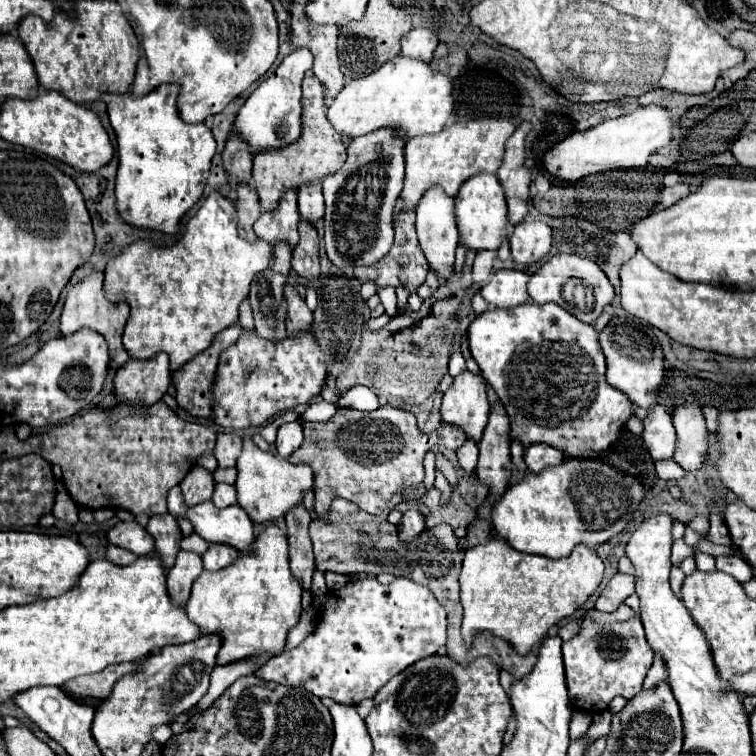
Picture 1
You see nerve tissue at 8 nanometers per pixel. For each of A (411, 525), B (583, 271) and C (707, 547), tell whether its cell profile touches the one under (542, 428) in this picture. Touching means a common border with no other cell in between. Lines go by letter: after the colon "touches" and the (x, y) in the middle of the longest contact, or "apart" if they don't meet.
A: apart
B: touches (562, 308)
C: apart

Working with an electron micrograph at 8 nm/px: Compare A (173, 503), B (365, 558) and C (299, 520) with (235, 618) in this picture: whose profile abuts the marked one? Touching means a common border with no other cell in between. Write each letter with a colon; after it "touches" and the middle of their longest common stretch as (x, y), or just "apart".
A: touches (249, 546)
B: apart
C: touches (289, 563)

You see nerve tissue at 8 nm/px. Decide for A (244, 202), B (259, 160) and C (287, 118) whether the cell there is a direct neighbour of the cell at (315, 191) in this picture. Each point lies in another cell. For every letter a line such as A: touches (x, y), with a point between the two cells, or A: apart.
A: apart
B: touches (307, 183)
C: apart

